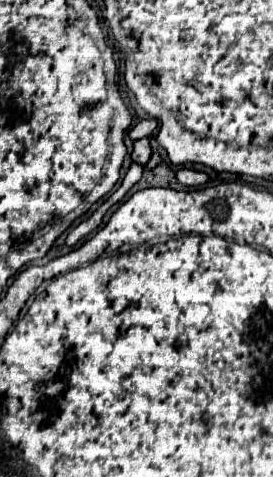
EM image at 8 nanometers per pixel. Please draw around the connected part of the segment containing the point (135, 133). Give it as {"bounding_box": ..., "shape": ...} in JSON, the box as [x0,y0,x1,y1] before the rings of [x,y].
{"bounding_box":[130,118,158,140],"shape":[[[154,118],[140,120],[140,122],[130,130],[130,138],[132,138],[132,140],[140,140],[140,138],[146,138],[146,136],[152,136],[152,132],[156,130],[156,126],[158,126],[158,120],[154,120]]]}

